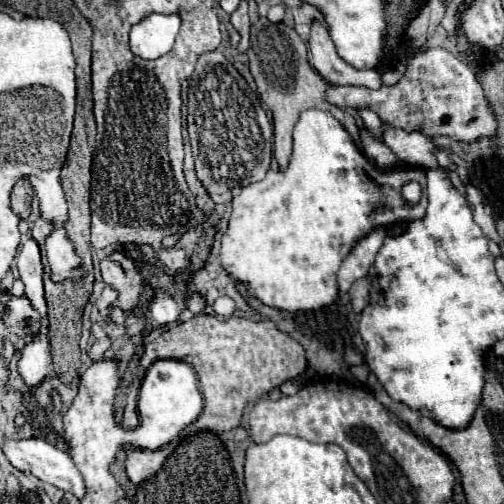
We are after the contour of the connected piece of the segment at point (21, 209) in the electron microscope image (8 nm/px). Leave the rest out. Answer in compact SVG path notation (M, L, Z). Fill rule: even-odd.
M19 180L13 190L11 190L11 210L27 220L29 218L29 212L31 212L31 200L33 200L33 190L31 190L31 184L27 180Z

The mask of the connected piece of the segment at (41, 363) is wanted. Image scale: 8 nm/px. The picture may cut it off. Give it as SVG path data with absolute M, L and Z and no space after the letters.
M43 318L43 326L37 338L21 350L19 372L25 384L39 386L49 374L49 364L51 364L51 358L49 358L49 340L47 340L47 320Z

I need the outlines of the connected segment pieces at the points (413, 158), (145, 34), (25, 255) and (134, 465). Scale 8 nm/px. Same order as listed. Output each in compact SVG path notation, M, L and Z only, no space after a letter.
M385 124L383 144L387 144L409 166L423 166L426 169L439 167L435 160L435 146L419 132L405 132Z
M149 14L145 16L133 30L133 38L137 38L135 52L169 52L173 48L175 32L179 30L179 16L171 14Z
M27 238L19 246L17 268L19 268L19 278L25 284L27 298L31 298L31 304L35 306L35 310L39 310L45 316L47 306L45 306L45 296L43 296L43 264L41 264L39 246L33 238Z
M135 448L131 452L127 452L127 476L129 480L137 486L141 484L143 480L155 476L161 466L165 464L165 450L159 448L159 450L141 450L141 448Z

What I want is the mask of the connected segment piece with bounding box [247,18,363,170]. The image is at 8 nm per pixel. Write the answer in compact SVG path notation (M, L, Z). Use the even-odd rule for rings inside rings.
M261 18L257 24L251 26L251 46L247 50L247 56L249 56L249 70L253 74L257 90L261 94L261 100L267 104L267 108L273 114L273 128L275 128L273 156L279 164L279 170L285 170L289 164L289 158L291 158L293 126L297 124L299 114L309 108L329 110L345 126L345 130L353 136L355 144L363 152L363 144L359 138L359 128L357 128L355 118L347 110L327 102L325 92L329 88L329 82L315 68L311 68L311 64L307 60L307 44L297 36L297 32L291 26L287 26L283 22L271 24L267 18Z

